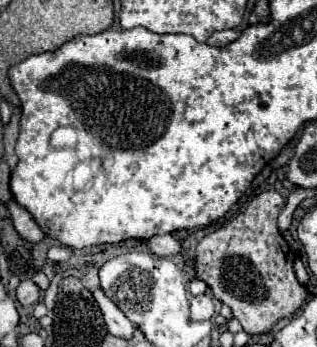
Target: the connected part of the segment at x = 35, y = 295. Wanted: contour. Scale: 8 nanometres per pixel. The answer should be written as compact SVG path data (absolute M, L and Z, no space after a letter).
M25 281L17 287L17 299L21 305L33 305L39 301L39 287L33 281Z

